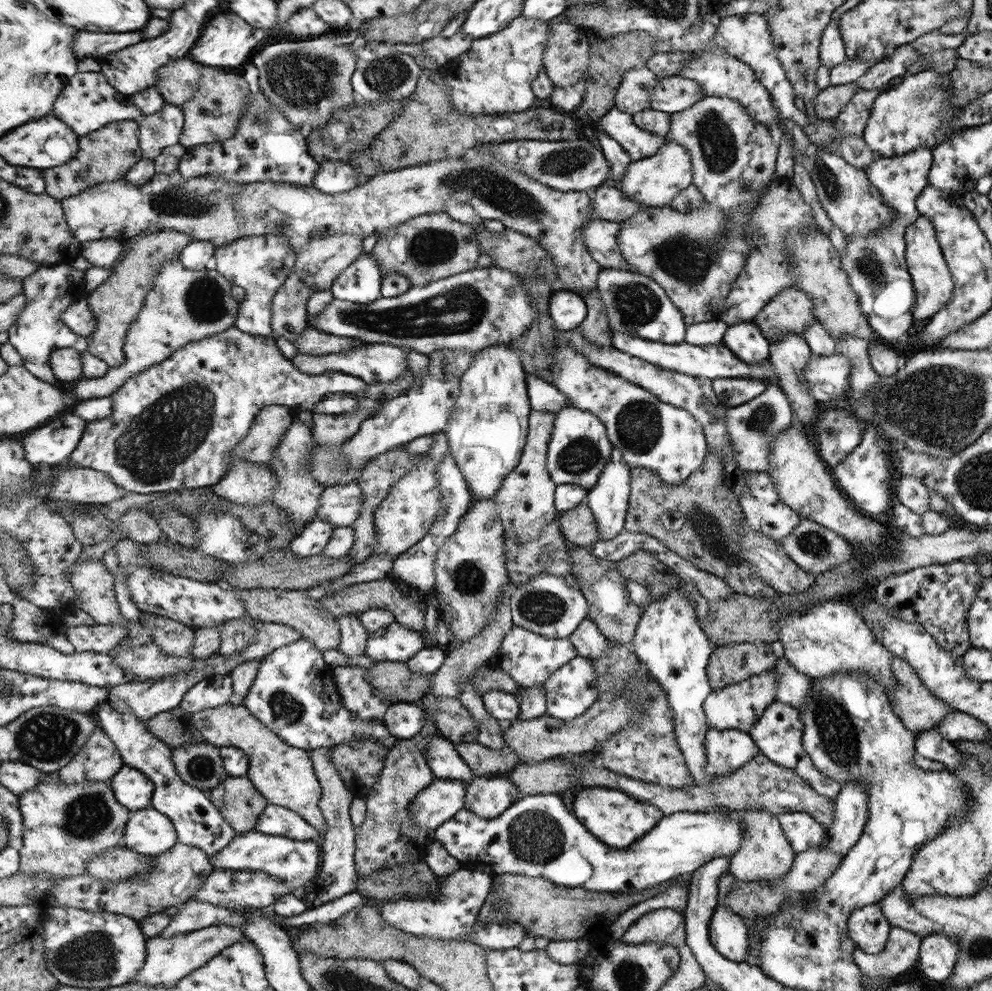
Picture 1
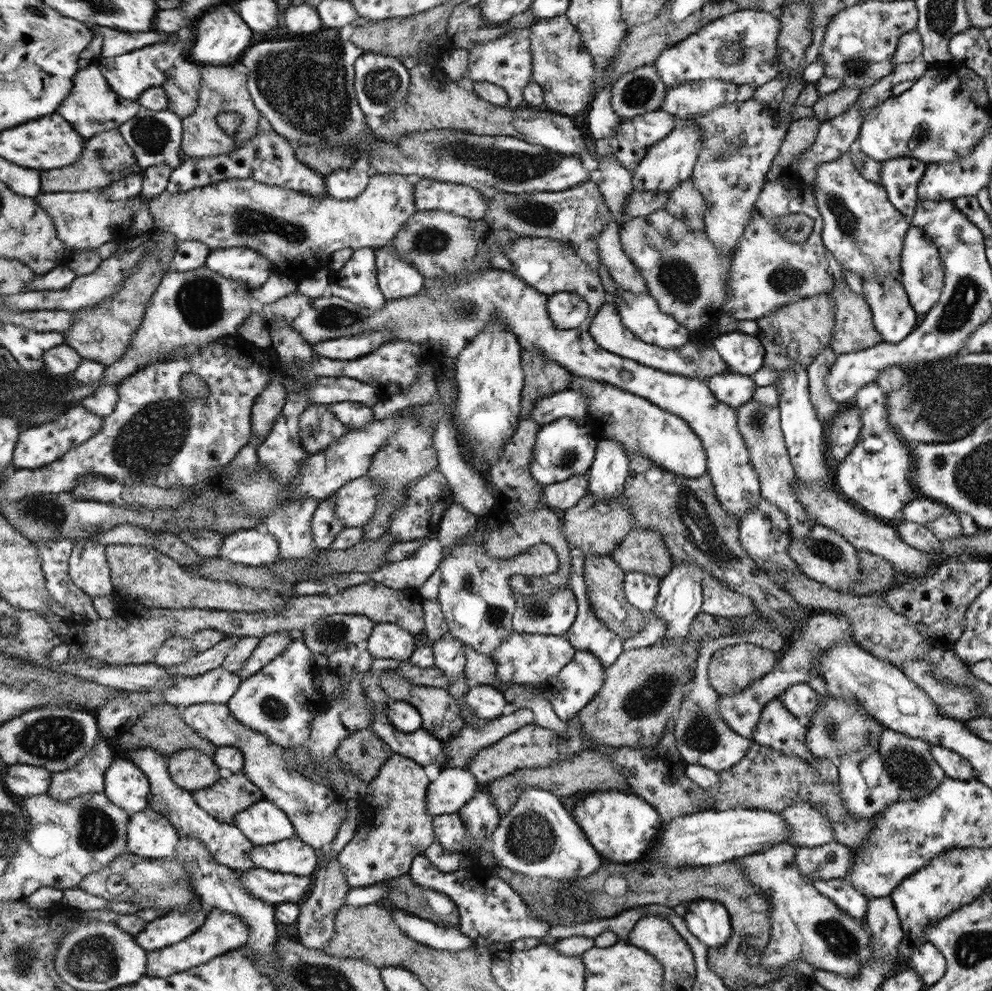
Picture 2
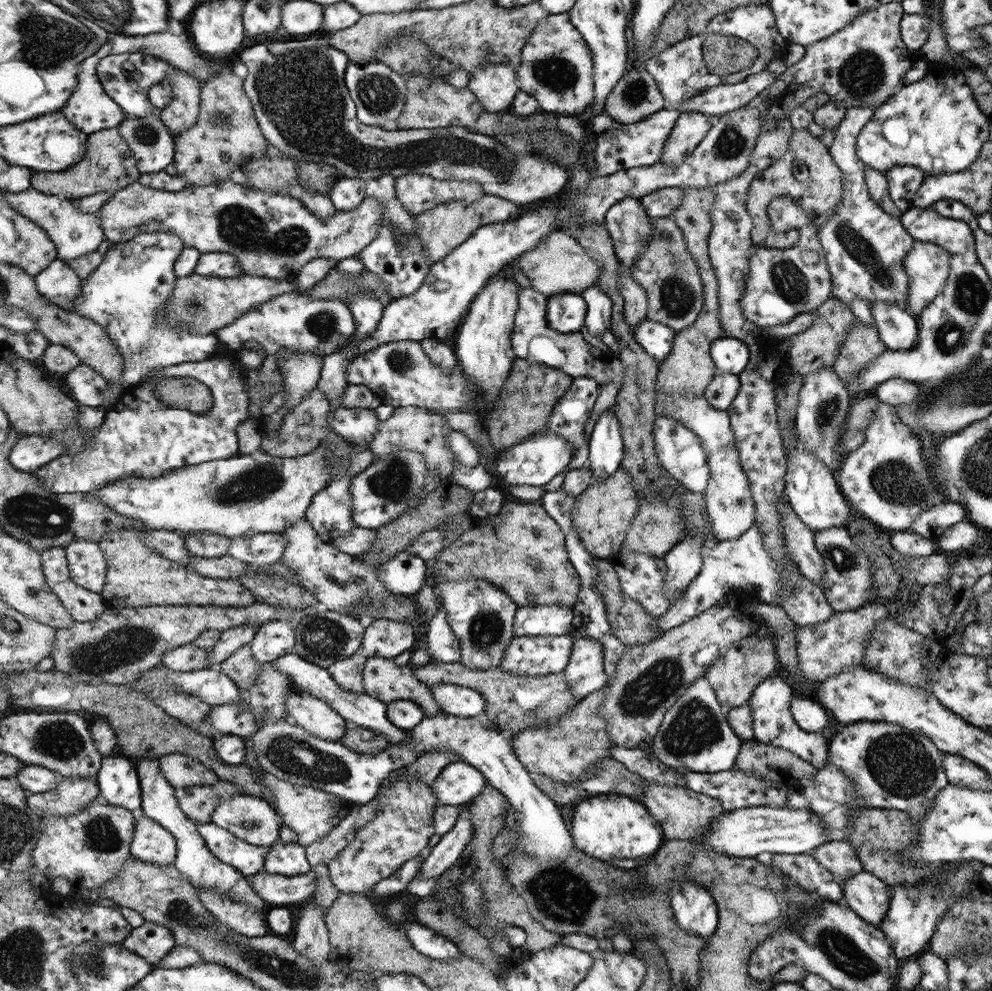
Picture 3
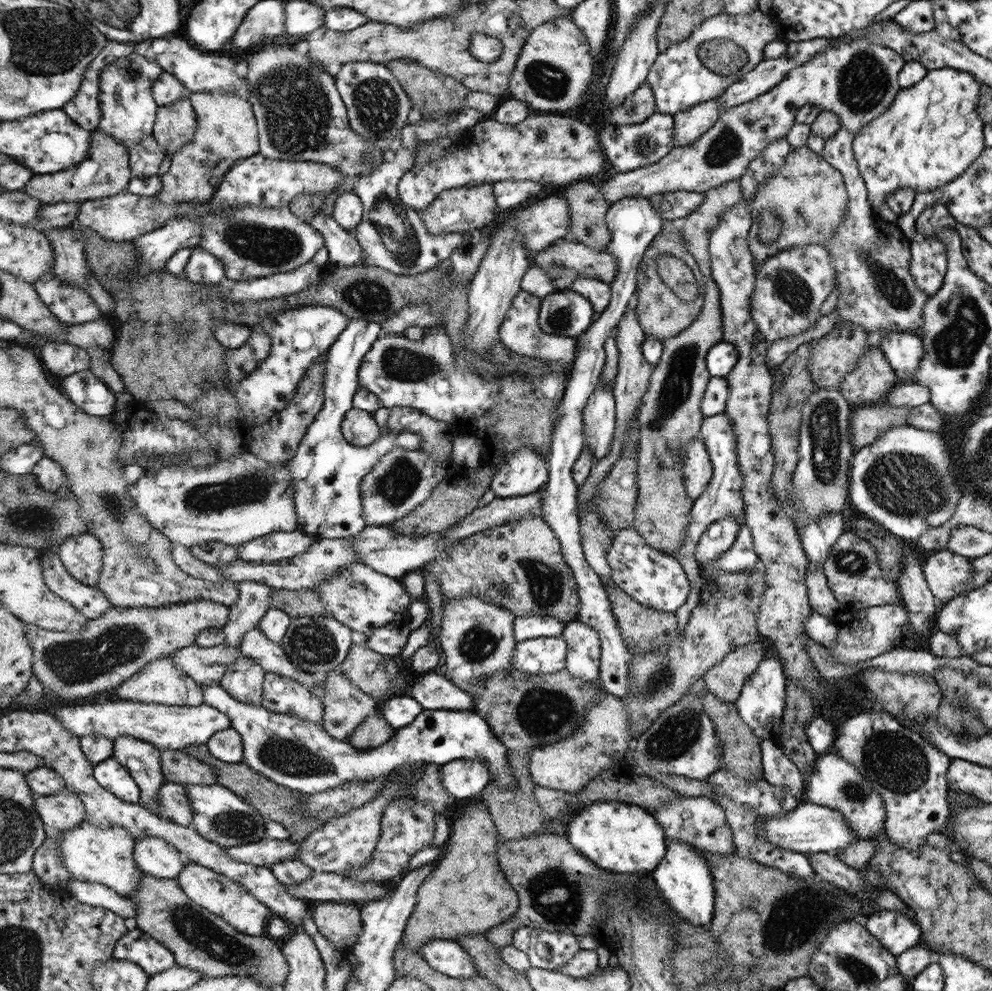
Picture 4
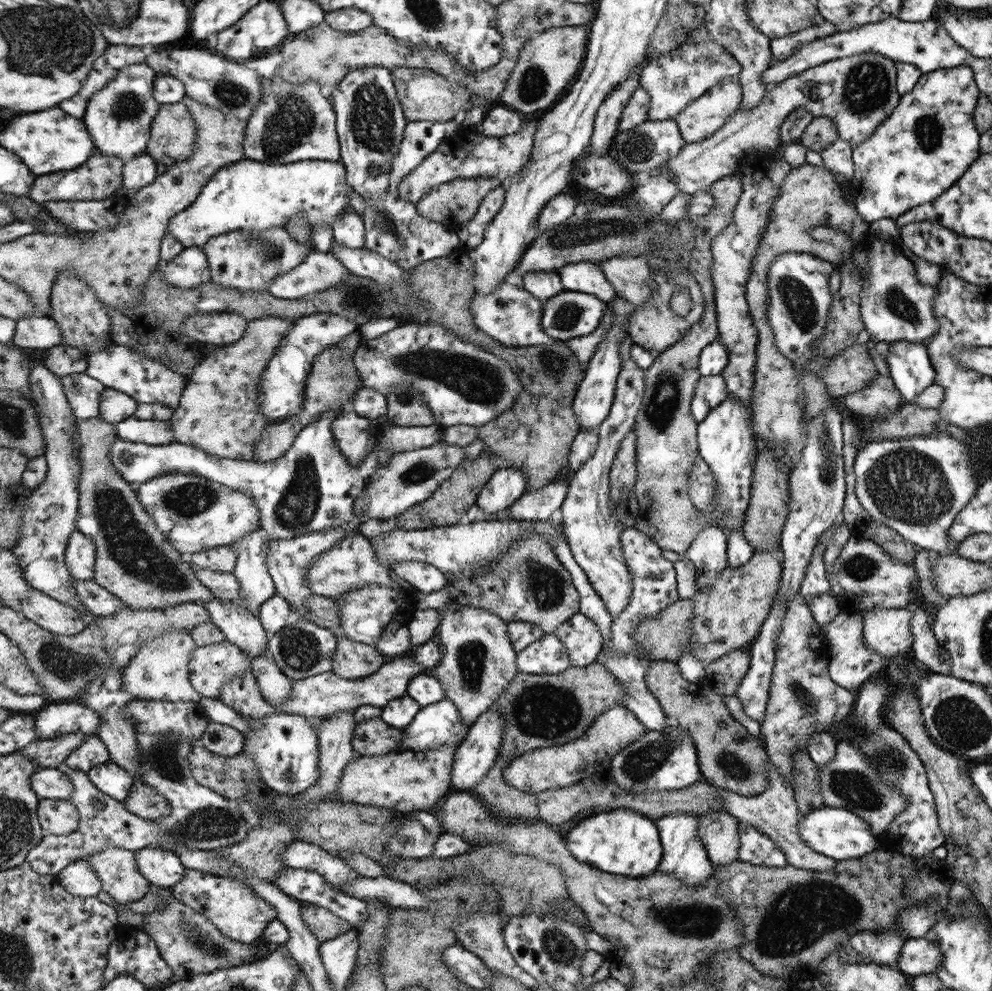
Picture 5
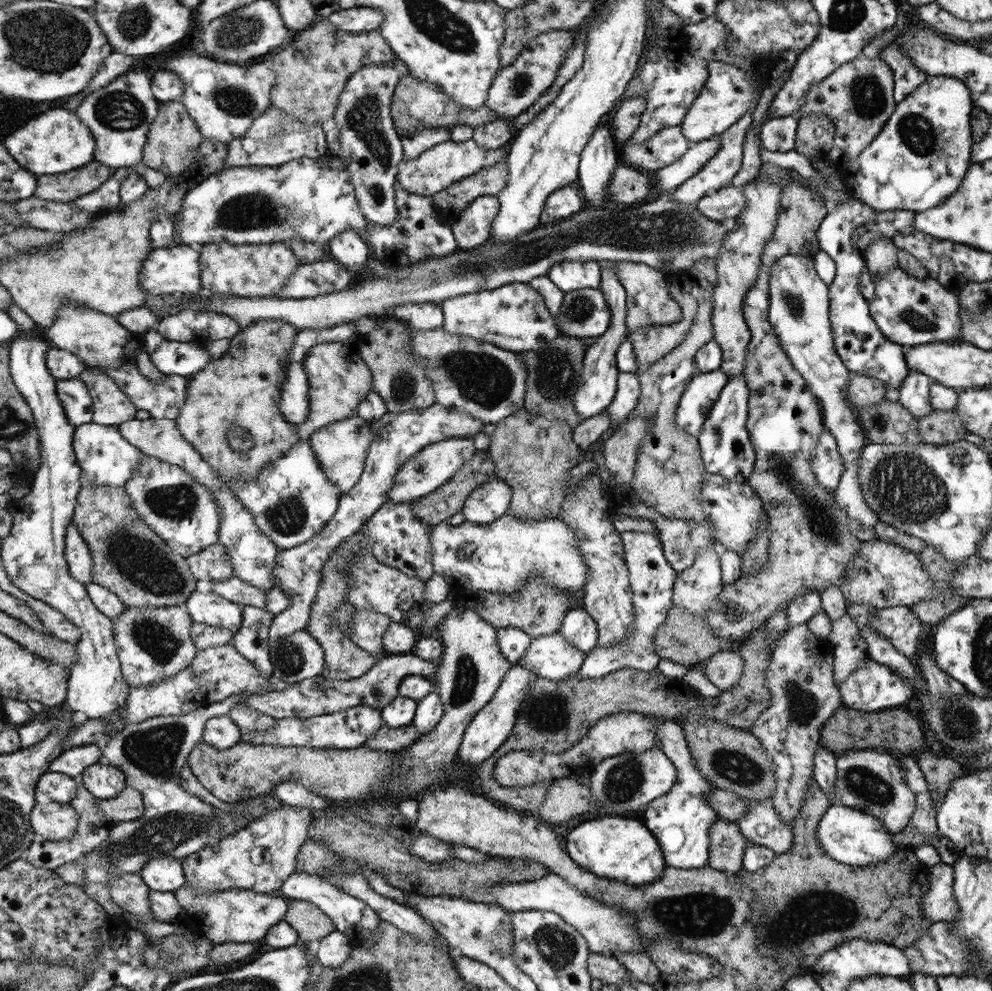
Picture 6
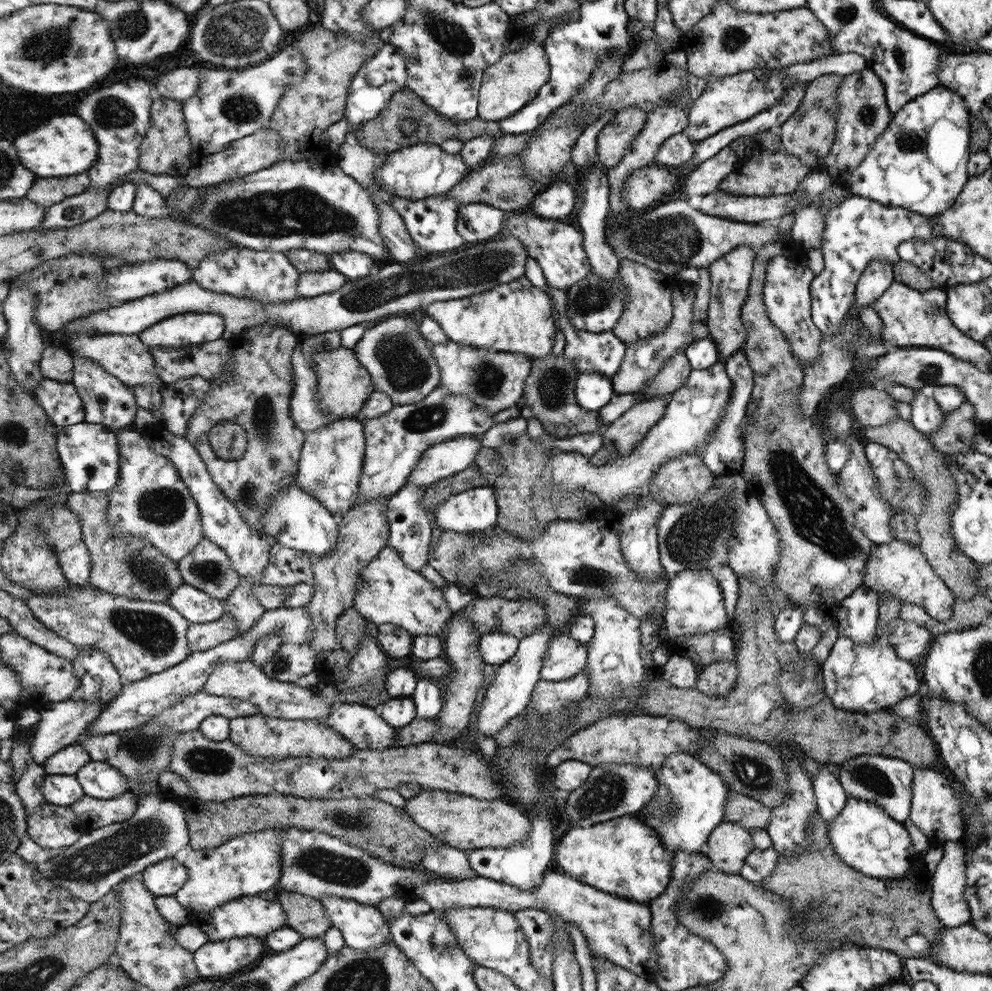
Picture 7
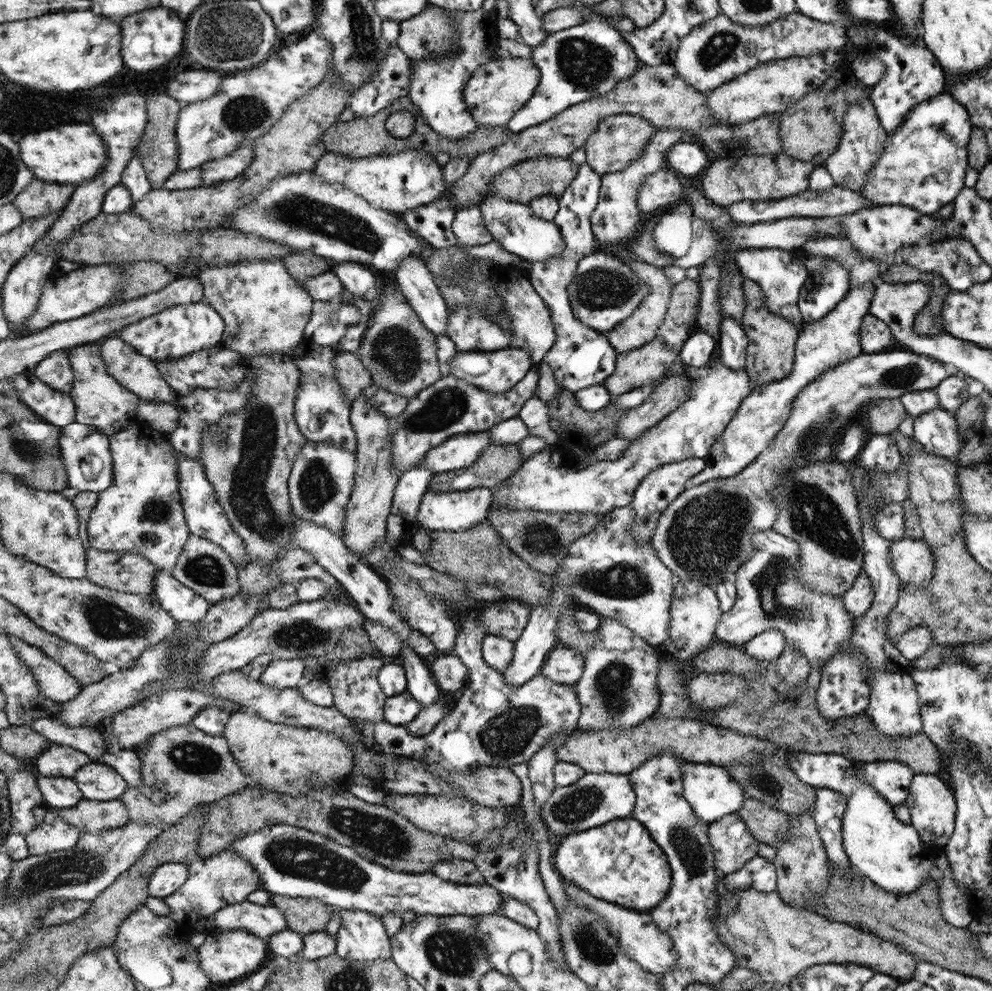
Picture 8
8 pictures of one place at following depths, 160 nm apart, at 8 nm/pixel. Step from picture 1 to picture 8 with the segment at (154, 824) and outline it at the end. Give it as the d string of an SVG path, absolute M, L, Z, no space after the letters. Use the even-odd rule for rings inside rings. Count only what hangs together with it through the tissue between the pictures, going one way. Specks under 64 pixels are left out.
M168 862L155 868L149 879L149 897L164 899L177 893L189 878L189 865Z

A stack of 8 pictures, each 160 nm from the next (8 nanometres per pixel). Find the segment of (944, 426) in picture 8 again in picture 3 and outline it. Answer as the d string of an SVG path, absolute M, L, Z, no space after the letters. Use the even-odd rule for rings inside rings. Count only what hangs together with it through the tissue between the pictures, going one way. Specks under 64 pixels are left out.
M874 302L871 307L871 314L878 326L877 331L890 350L910 350L917 342L919 325L908 309L898 306L896 302Z

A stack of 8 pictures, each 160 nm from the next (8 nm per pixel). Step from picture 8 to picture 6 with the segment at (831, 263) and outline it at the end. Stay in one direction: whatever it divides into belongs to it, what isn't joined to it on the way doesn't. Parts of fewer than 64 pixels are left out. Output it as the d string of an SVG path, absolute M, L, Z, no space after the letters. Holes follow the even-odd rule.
M850 197L840 206L832 208L828 212L828 216L821 222L820 228L817 230L817 241L820 249L826 252L828 256L836 263L836 278L828 286L828 318L833 332L833 343L835 351L842 361L842 364L856 374L865 374L881 380L885 386L889 388L899 389L903 380L909 374L909 368L905 359L905 350L907 348L898 343L888 340L877 324L874 322L869 311L869 302L864 298L859 287L859 277L865 266L865 252L868 245L881 236L893 238L899 232L900 234L910 234L915 228L913 225L916 212L898 210L898 211L874 211L868 206L864 206L860 200Z

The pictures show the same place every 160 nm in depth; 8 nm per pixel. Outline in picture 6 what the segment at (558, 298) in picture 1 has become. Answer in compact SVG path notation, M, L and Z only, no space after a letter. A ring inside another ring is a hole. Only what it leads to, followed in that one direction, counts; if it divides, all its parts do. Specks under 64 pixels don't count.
M585 288L565 293L558 314L554 315L560 336L566 337L598 337L604 334L612 324L612 311L608 300L601 289Z

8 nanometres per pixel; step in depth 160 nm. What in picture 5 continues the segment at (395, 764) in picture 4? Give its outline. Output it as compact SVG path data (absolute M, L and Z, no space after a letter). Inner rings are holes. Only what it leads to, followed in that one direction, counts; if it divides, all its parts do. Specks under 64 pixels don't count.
M448 699L422 707L404 728L405 737L398 752L428 752L442 746L456 751L468 738L472 724L465 724L454 702ZM275 712L266 718L248 718L252 728L249 734L244 734L244 749L248 758L252 758L261 771L261 780L278 794L295 796L298 793L308 790L317 783L320 761L320 742L316 730L313 730L307 717L299 714L286 714Z

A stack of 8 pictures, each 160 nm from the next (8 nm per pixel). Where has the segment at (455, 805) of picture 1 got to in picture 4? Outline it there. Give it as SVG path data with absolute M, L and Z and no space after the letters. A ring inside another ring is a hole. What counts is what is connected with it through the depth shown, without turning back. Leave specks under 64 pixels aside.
M456 760L441 765L441 782L455 799L479 797L492 780L488 764L478 760Z

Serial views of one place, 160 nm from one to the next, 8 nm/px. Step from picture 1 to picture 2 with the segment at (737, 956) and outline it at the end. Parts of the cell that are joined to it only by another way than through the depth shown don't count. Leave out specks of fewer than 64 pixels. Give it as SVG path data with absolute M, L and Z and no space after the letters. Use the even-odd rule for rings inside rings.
M696 899L683 917L688 930L708 947L726 945L732 937L732 917L718 901Z

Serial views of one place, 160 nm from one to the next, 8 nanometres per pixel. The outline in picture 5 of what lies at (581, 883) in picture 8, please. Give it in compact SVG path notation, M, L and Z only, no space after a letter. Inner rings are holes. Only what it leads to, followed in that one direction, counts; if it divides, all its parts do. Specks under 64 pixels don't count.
M626 808L601 812L586 818L570 830L565 843L576 860L602 872L632 878L646 877L654 873L664 856L664 846L656 821Z

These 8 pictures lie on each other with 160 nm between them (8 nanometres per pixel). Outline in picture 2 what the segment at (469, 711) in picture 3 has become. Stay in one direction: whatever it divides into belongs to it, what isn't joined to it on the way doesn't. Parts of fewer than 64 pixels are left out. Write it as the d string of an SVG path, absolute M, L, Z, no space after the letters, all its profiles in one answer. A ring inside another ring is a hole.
M472 684L463 696L463 702L474 716L489 721L502 715L502 709L507 701L502 692L492 685Z

